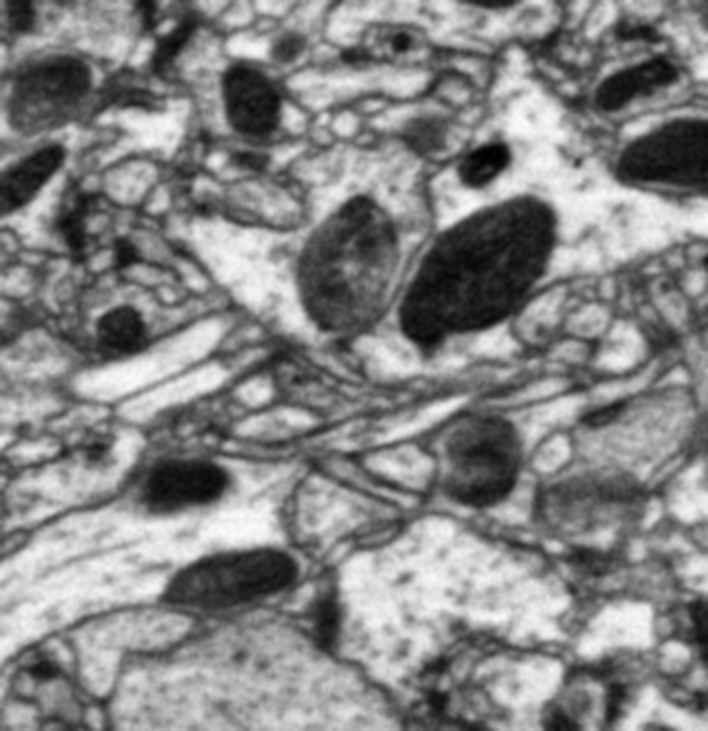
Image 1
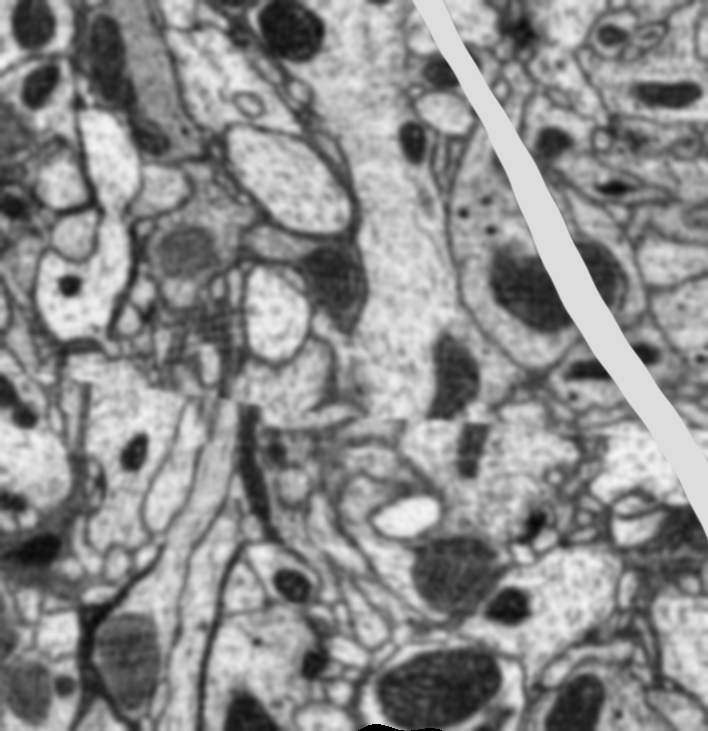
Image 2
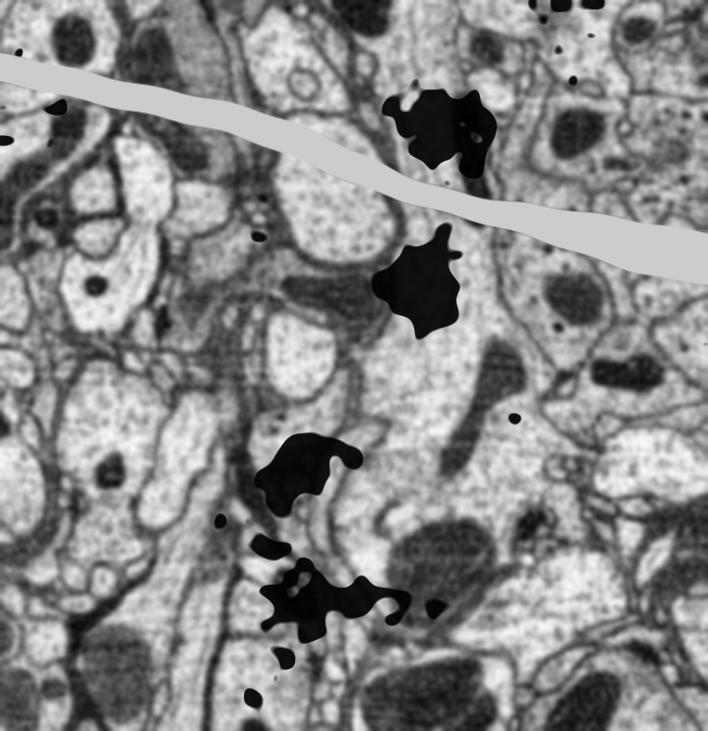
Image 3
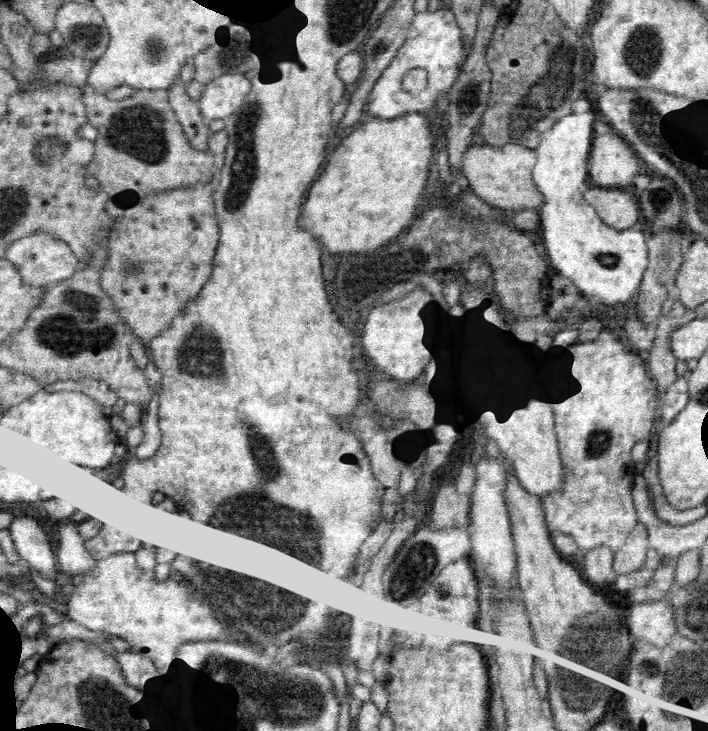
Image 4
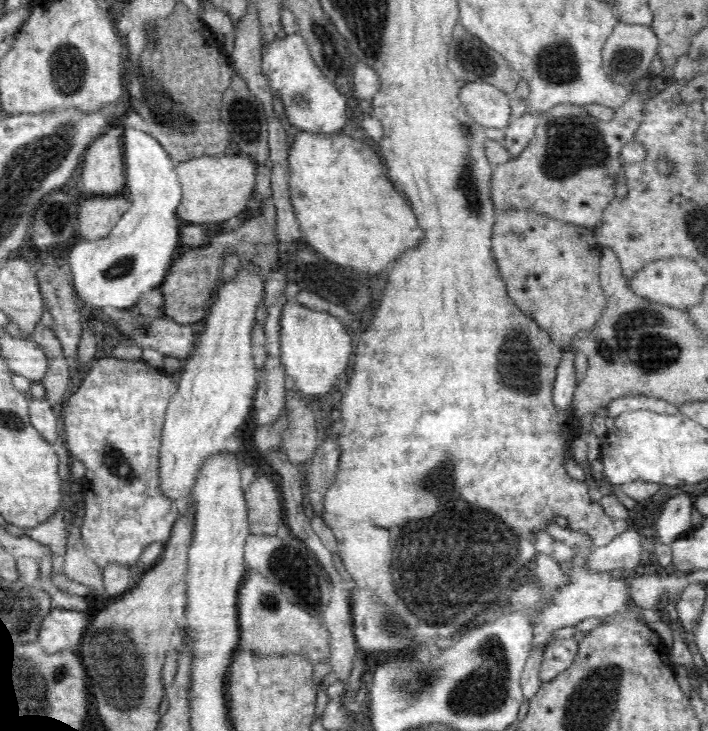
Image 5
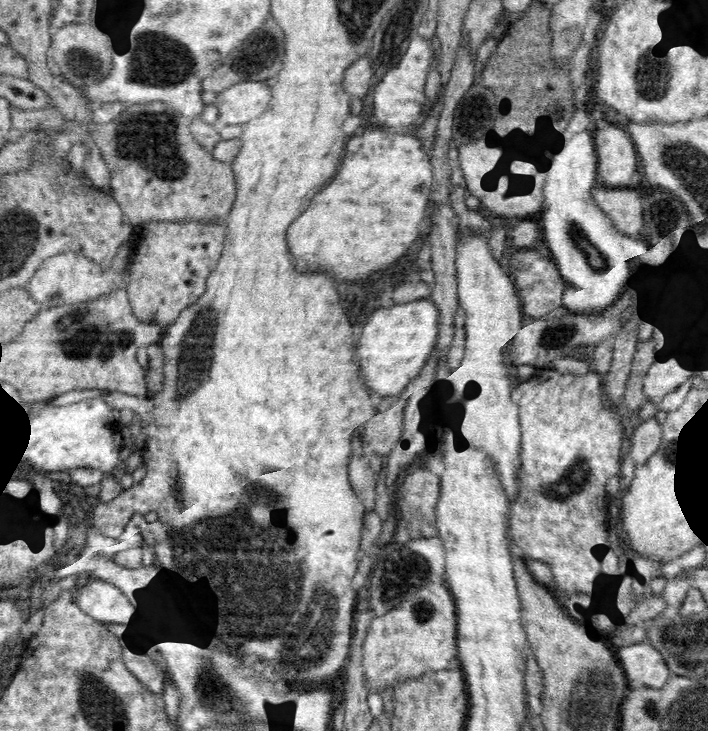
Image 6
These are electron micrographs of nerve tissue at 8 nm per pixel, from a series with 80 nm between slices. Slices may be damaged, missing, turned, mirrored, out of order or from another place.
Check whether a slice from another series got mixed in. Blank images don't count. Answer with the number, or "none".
1

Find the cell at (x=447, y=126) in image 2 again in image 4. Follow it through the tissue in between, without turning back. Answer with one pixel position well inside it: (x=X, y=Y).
(x=219, y=98)

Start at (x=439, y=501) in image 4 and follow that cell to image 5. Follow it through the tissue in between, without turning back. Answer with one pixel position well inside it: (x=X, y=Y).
(x=265, y=504)

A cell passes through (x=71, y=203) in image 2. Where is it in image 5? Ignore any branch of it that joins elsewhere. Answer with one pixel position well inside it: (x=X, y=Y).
(x=104, y=170)

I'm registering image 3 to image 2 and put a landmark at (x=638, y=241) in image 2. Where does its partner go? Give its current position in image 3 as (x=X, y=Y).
(x=645, y=213)

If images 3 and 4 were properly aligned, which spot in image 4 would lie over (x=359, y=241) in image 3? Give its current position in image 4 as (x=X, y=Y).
(x=349, y=220)

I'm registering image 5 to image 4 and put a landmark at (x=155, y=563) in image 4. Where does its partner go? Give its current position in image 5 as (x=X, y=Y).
(x=546, y=547)

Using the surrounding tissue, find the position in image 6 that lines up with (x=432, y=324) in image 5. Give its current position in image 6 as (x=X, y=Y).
(x=278, y=318)

